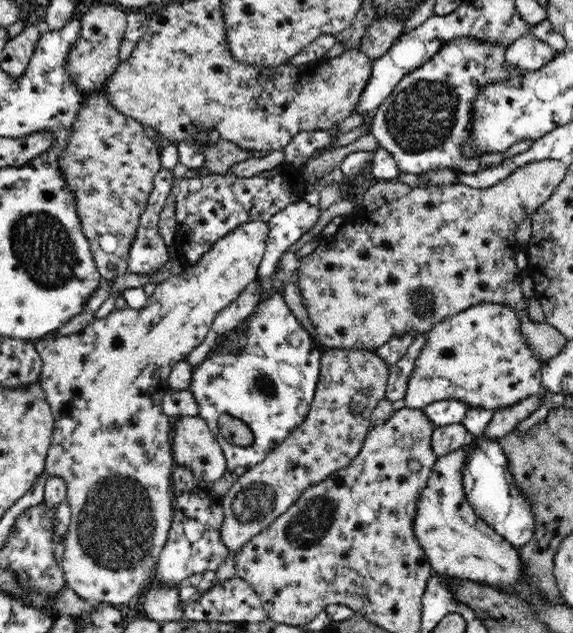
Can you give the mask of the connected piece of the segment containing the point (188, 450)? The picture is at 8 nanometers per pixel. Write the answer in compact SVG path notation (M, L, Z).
M186 415L178 417L178 421L172 426L171 435L173 435L171 439L174 462L190 469L196 477L214 483L228 471L224 451L202 417Z

